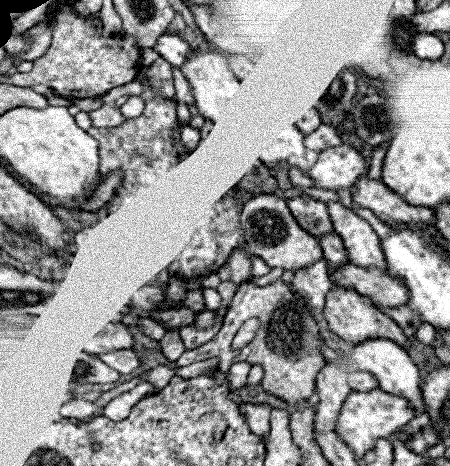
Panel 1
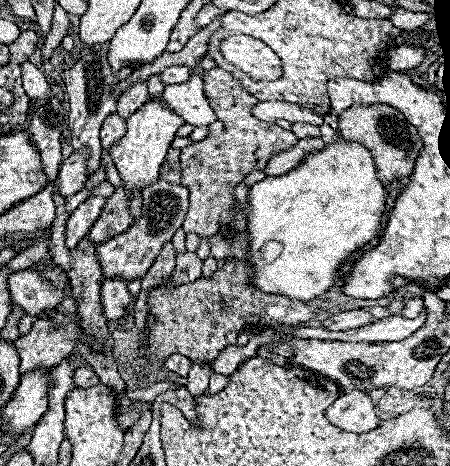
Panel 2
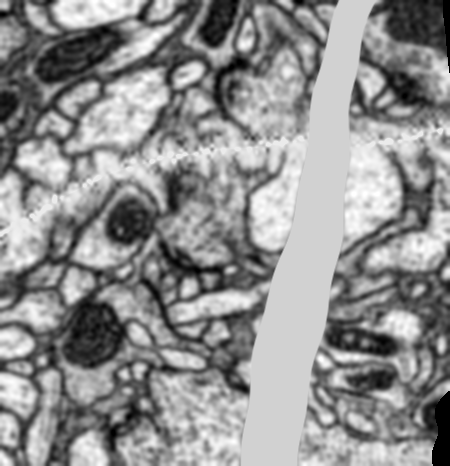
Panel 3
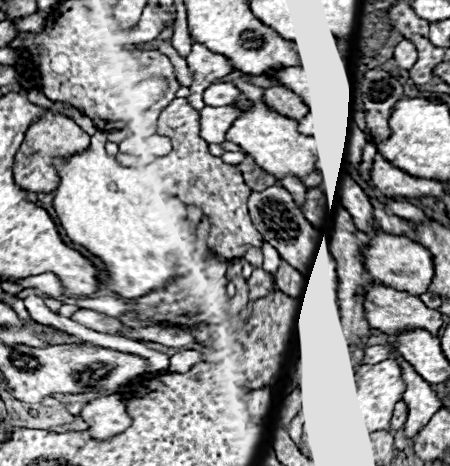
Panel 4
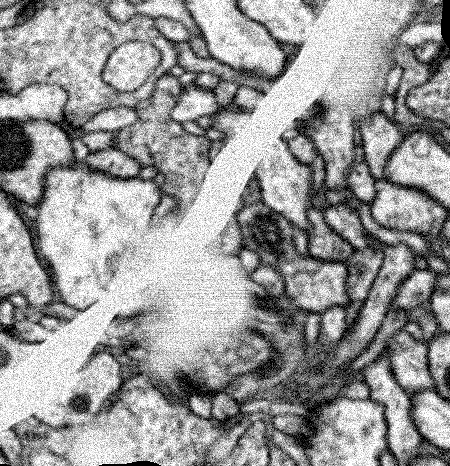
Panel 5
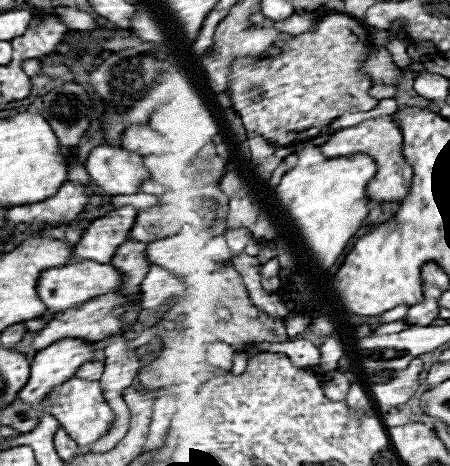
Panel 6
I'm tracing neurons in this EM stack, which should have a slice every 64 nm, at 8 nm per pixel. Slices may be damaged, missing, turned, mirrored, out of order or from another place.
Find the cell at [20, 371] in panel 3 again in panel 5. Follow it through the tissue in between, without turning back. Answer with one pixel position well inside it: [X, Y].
[356, 391]

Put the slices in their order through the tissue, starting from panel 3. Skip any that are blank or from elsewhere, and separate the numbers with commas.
3, 1, 6, 4, 2, 5

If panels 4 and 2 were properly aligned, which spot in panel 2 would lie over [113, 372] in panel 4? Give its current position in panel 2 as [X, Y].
[338, 368]

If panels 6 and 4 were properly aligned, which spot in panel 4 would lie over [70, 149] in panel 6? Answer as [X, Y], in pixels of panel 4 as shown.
[373, 122]

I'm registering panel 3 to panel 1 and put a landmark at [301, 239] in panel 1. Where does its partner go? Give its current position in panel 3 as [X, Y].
[89, 240]

